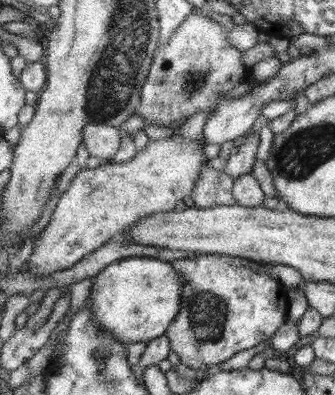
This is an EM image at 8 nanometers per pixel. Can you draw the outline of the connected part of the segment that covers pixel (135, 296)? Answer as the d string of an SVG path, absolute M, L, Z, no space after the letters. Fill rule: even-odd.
M144 256L117 261L96 277L92 287L89 302L94 311L94 322L127 346L139 342L149 344L167 335L171 324L182 310L182 295L186 284L187 280L183 278L183 274L179 274L179 270L175 270L172 262Z

